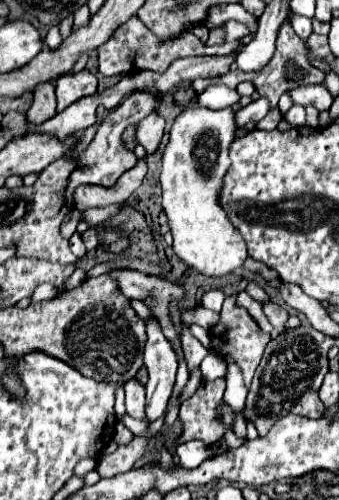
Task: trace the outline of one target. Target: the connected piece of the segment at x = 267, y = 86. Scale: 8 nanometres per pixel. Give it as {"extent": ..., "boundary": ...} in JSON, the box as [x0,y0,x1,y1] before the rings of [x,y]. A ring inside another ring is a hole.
{"extent":[192,21,322,129],"boundary":[[[284,21],[282,27],[280,27],[280,31],[278,31],[274,57],[270,59],[270,63],[268,63],[264,69],[254,71],[254,73],[242,73],[240,69],[232,69],[232,71],[228,71],[228,73],[222,75],[222,77],[194,79],[194,81],[192,81],[192,87],[194,87],[196,93],[202,93],[208,85],[214,85],[214,83],[224,83],[224,85],[228,85],[228,87],[236,87],[236,85],[242,83],[242,81],[252,81],[252,83],[256,85],[256,91],[260,93],[260,97],[266,97],[268,101],[272,101],[272,113],[268,113],[266,119],[262,119],[262,121],[258,123],[258,129],[276,129],[282,119],[281,113],[277,107],[278,99],[282,97],[282,93],[296,89],[296,87],[300,85],[300,79],[302,79],[302,83],[322,83],[322,73],[320,73],[320,69],[308,65],[306,53],[308,53],[308,51],[306,51],[306,43],[292,31],[290,23]]]}

